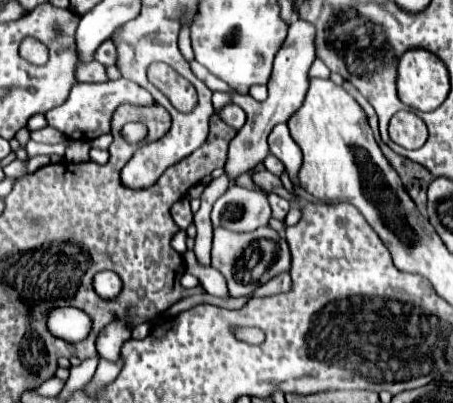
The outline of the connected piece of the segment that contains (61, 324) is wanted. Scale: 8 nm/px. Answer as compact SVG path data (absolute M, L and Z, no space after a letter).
M59 307L59 309L51 309L51 313L47 313L47 329L51 335L55 335L59 339L77 343L89 335L91 323L89 323L89 317L81 309Z

